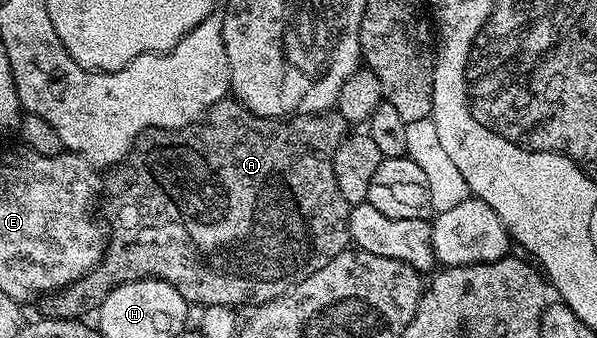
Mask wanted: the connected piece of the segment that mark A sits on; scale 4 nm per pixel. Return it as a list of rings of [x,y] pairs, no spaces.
[[[225,96],[221,102],[216,102],[201,116],[197,122],[192,122],[188,126],[183,126],[177,130],[167,130],[166,128],[158,128],[157,126],[151,127],[147,130],[143,130],[139,136],[136,138],[135,144],[132,145],[132,150],[129,152],[125,158],[119,162],[114,167],[111,167],[107,171],[106,177],[102,182],[102,194],[103,202],[102,206],[108,209],[108,222],[106,221],[106,249],[104,251],[104,257],[101,258],[100,263],[91,270],[86,276],[82,276],[77,282],[72,282],[70,285],[64,287],[63,290],[55,291],[47,296],[41,297],[39,299],[38,305],[40,305],[39,313],[46,318],[75,318],[77,320],[83,319],[84,314],[99,311],[102,300],[106,300],[106,296],[110,296],[110,292],[114,292],[114,288],[118,288],[122,284],[127,282],[133,282],[138,280],[138,276],[143,276],[143,278],[161,278],[161,276],[166,276],[166,282],[169,282],[174,288],[178,288],[178,292],[188,301],[190,304],[198,304],[197,307],[203,308],[206,306],[230,306],[233,308],[241,308],[247,302],[252,302],[251,304],[259,304],[262,302],[269,302],[274,300],[278,296],[282,296],[287,292],[287,290],[292,289],[292,287],[298,285],[306,276],[310,276],[314,272],[318,272],[318,268],[322,268],[329,260],[333,258],[335,254],[340,254],[342,251],[349,249],[350,239],[348,237],[348,212],[350,209],[350,204],[346,200],[346,196],[342,196],[342,192],[338,192],[338,184],[334,180],[334,152],[338,148],[338,144],[346,135],[349,133],[350,125],[343,116],[337,112],[325,112],[322,114],[297,114],[291,120],[285,120],[283,118],[259,118],[254,112],[250,112],[246,107],[243,106],[241,102],[236,101],[235,97]]]

